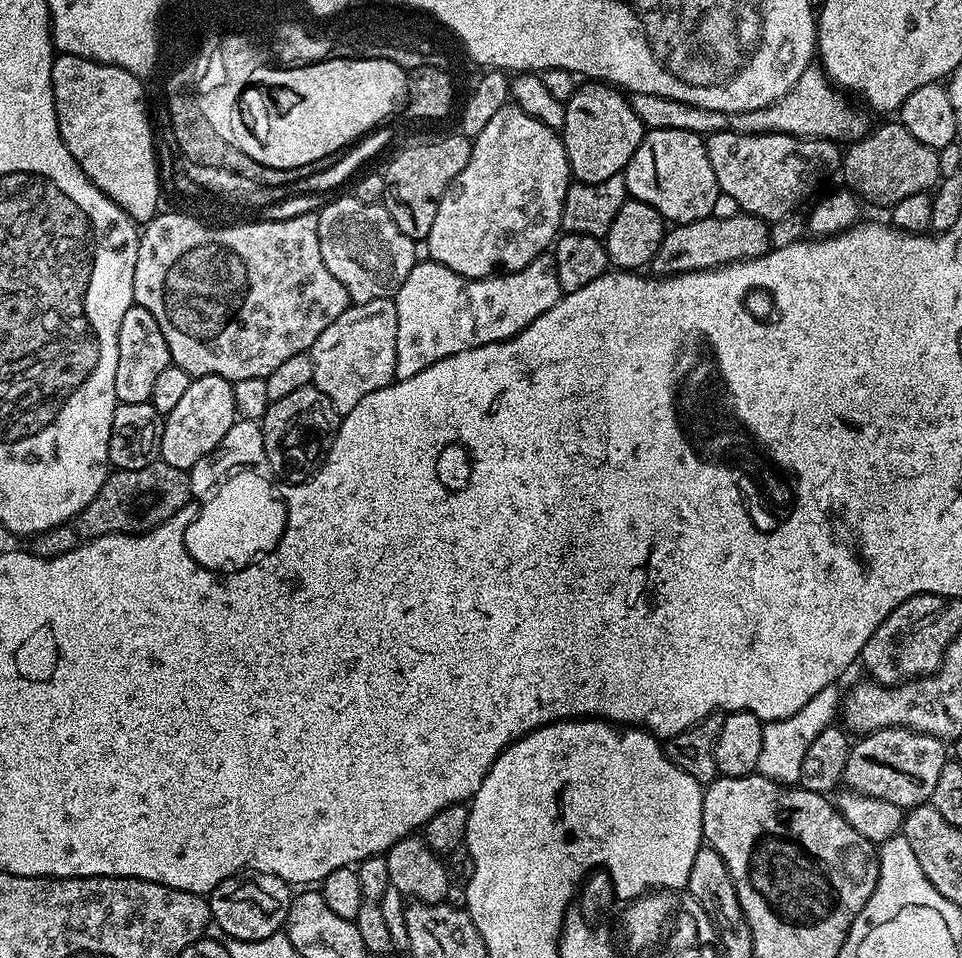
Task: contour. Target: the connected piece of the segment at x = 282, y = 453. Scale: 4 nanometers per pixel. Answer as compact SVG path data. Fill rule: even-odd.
M315 386L302 390L294 390L294 394L286 394L286 398L278 398L269 403L262 417L264 429L264 445L272 471L282 481L303 482L316 475L324 465L324 458L338 424L334 419L334 409L330 398L322 394Z

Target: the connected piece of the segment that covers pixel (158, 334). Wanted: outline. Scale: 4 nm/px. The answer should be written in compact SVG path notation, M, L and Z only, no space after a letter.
M133 303L132 308L122 314L122 326L118 334L118 370L114 374L117 401L121 404L151 401L158 374L171 364L172 355L166 346L166 338L162 338L162 330L158 330L154 314Z

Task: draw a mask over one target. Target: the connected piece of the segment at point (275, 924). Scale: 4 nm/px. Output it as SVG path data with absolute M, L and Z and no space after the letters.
M248 870L231 876L222 881L214 893L215 927L217 924L224 928L228 924L227 935L238 942L270 938L285 927L293 899L293 885L274 874Z

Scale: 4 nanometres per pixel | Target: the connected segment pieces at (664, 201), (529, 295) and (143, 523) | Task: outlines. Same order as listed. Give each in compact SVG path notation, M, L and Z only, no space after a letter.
M647 129L622 175L631 199L648 203L673 225L698 222L712 215L714 202L721 194L714 166L710 166L705 137L690 130Z
M545 254L534 258L534 262L530 262L522 270L517 272L505 272L494 276L487 276L484 280L471 280L462 274L458 274L454 270L450 270L446 266L437 264L431 258L421 259L410 270L410 274L406 274L406 282L402 282L402 286L396 291L394 297L396 309L398 310L398 346L396 347L396 380L405 380L406 378L414 378L414 374L422 374L422 370L426 370L428 366L434 366L436 362L442 362L444 358L450 358L454 354L462 354L462 350L474 350L480 346L487 344L501 344L503 340L514 338L522 330L526 330L528 326L536 318L542 314L546 314L546 310L550 310L550 306L554 306L561 297L562 293L558 282L558 271L555 270L555 258L552 254Z
M155 462L140 470L112 470L106 482L102 482L102 490L94 494L92 501L76 517L74 527L81 541L115 532L149 532L178 514L178 510L182 510L182 506L186 506L192 499L189 473L166 463Z

